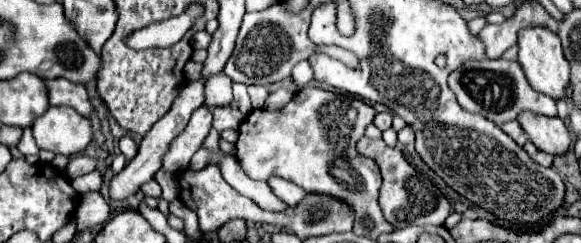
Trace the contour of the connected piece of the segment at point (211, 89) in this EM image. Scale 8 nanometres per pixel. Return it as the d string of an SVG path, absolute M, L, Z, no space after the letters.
M224 74L210 76L206 80L206 104L210 106L228 106L233 99L233 81Z

